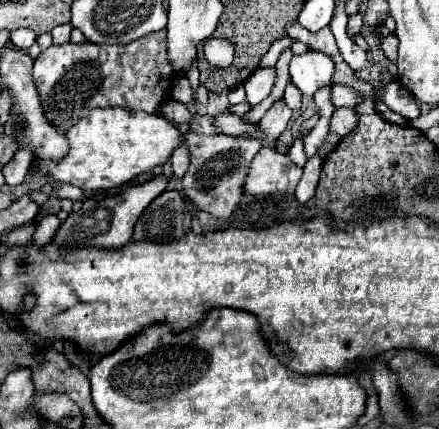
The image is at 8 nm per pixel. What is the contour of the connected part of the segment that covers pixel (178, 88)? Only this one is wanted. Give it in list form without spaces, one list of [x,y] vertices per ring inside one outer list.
[[[187,77],[178,78],[172,87],[173,98],[184,104],[193,104],[194,97],[191,85]]]

